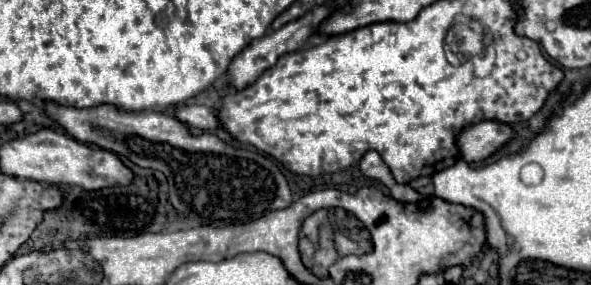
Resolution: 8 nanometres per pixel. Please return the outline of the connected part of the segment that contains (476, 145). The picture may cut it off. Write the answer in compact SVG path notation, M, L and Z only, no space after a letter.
M477 122L463 128L457 136L459 154L465 162L481 162L491 156L497 148L501 148L513 130L507 124L499 122Z

